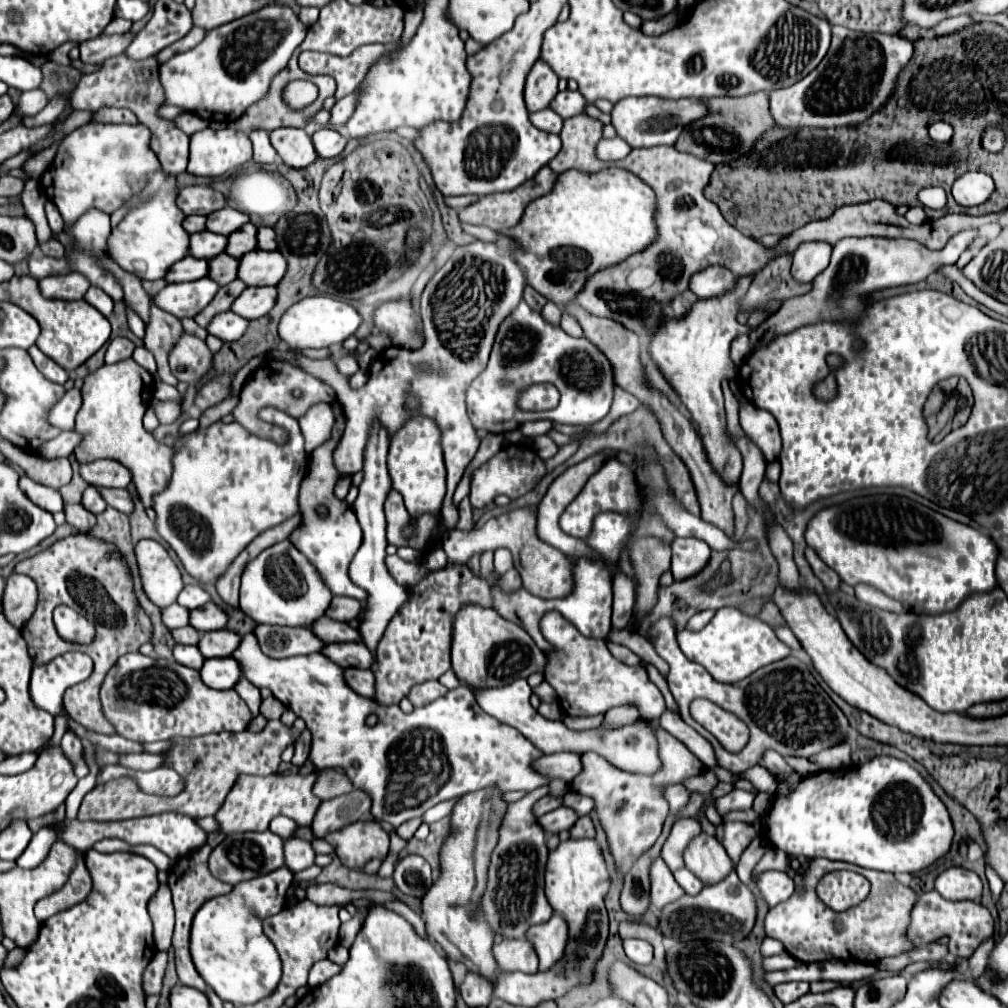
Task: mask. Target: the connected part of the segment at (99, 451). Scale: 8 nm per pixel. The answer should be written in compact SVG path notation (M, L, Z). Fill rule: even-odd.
M126 359L114 365L102 365L98 371L84 379L82 407L76 415L76 431L84 435L82 443L74 451L80 463L94 459L114 459L130 469L138 495L146 507L154 507L154 495L162 493L172 475L172 457L176 449L170 449L154 441L152 433L142 427L142 417L150 403L150 387L142 381L142 367L134 359Z

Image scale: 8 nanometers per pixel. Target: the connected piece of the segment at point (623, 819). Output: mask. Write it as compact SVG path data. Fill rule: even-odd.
M654 725L654 735L658 739L658 745L680 745L678 751L664 751L662 767L654 775L634 775L626 773L606 759L602 759L598 753L584 753L582 765L584 771L570 783L570 787L576 793L590 795L596 801L596 811L602 821L602 827L608 835L610 851L618 865L622 865L622 859L626 855L640 857L646 853L658 839L662 823L668 815L668 803L660 795L660 787L668 783L680 783L692 775L698 775L702 771L702 761L688 751L684 743L680 743L676 737L672 737L668 731L664 731L660 725ZM602 783L602 785L600 785Z

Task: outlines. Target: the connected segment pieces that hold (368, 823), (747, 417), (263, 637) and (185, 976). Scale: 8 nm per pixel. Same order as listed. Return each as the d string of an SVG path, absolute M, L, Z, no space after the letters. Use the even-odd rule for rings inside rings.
M374 819L350 823L324 837L346 867L362 867L374 857L384 859L390 845L390 835Z
M740 401L740 425L742 425L744 433L766 455L766 461L778 459L780 433L778 433L778 423L772 413L764 411L748 401Z
M258 625L254 633L260 641L262 651L274 659L294 657L294 655L310 655L310 653L320 653L324 649L324 641L318 639L306 627Z
M204 845L198 851L182 857L176 867L170 867L168 871L168 887L172 891L172 899L174 899L174 909L176 909L176 929L174 929L174 939L172 939L172 947L174 947L174 955L176 955L176 969L178 969L178 979L182 985L206 991L208 985L206 981L200 977L200 973L196 971L194 963L192 963L192 955L190 955L190 925L192 925L192 917L194 913L202 907L202 903L206 903L212 897L218 895L226 895L232 891L232 885L222 883L218 879L214 879L208 871L208 855L210 855L212 847Z

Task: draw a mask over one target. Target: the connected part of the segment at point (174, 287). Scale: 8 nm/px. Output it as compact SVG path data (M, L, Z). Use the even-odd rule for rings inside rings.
M210 277L190 283L168 283L154 297L154 303L172 315L178 315L178 319L192 319L214 299L218 289L220 285L214 283L214 279Z

